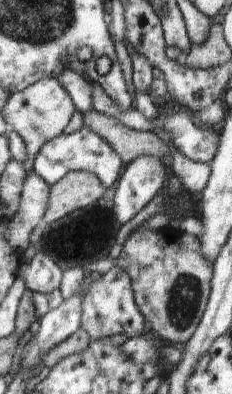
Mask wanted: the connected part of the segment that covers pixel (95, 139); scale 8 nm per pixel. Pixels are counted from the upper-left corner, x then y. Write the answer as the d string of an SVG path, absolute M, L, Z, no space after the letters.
M83 126L71 134L60 134L58 138L46 142L41 152L36 155L33 172L50 185L60 181L70 171L91 172L98 176L104 188L110 188L118 180L118 176L121 176L120 170L123 166L120 155L110 146L110 143L96 132L92 132L90 128Z

